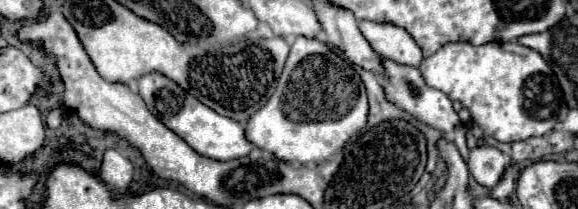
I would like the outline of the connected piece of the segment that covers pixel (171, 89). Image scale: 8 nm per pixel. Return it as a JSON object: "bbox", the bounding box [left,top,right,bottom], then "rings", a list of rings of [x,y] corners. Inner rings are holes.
{"bbox":[139,72,253,160],"rings":[[[149,72],[139,78],[139,94],[157,120],[161,120],[169,130],[173,130],[191,148],[195,148],[195,152],[203,156],[211,156],[213,160],[235,160],[247,156],[253,148],[253,144],[247,142],[243,126],[239,122],[219,116],[215,110],[201,104],[195,96],[191,96],[179,84],[159,72]]]}

